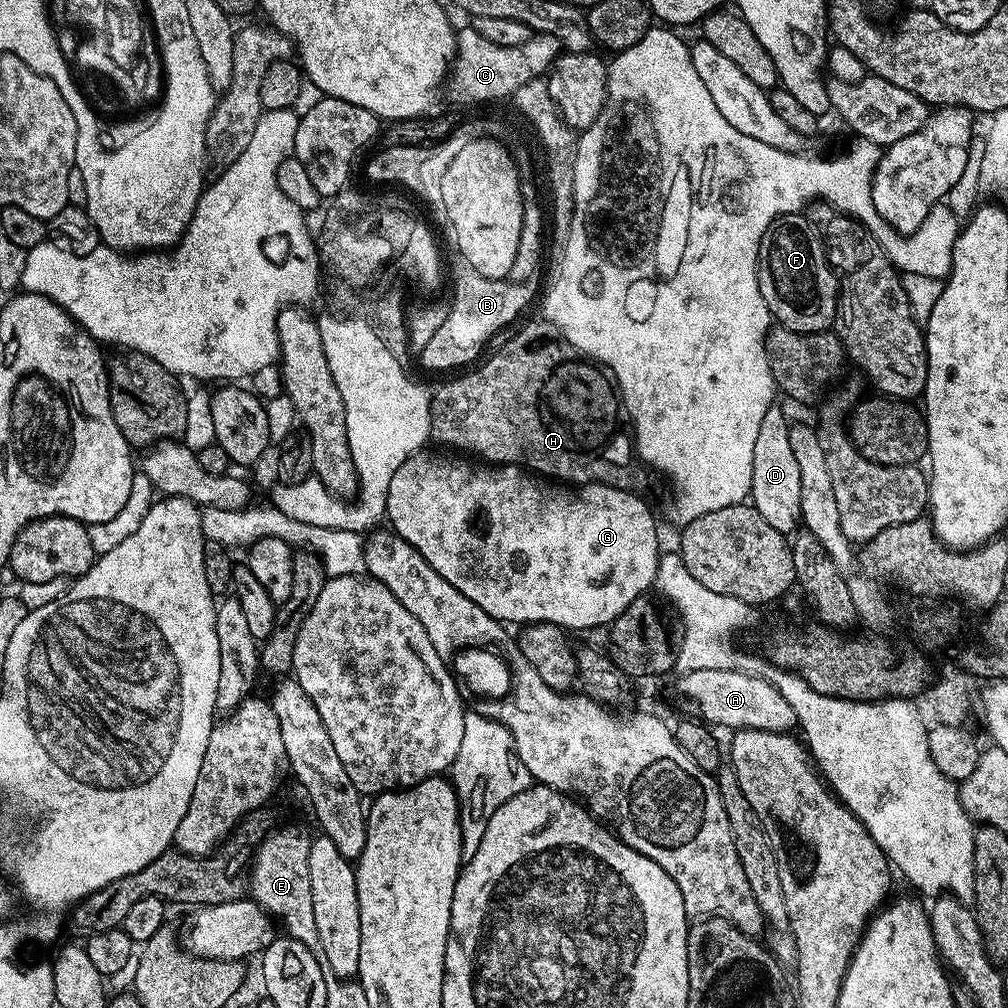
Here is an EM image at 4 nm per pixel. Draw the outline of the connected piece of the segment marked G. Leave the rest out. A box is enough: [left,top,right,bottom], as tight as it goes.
[386,450,662,630]

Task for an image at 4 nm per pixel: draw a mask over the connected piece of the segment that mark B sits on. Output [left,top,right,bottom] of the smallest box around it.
[418,266,532,372]

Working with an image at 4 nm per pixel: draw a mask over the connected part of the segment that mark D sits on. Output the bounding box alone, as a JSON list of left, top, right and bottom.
[749,404,801,536]

